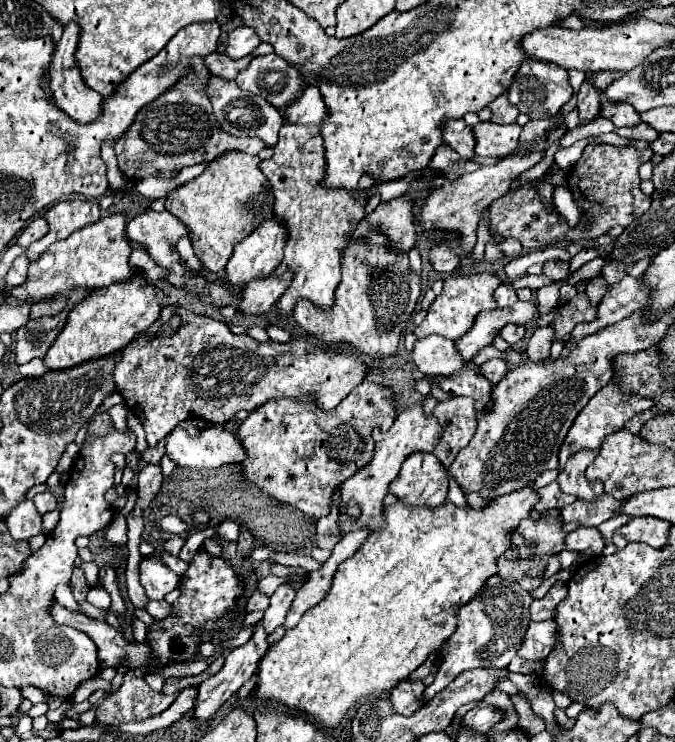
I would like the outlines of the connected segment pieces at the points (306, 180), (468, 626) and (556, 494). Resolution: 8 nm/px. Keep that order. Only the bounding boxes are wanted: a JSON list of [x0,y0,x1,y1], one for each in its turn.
[[261,124,375,318],[425,576,531,698],[535,482,575,512]]

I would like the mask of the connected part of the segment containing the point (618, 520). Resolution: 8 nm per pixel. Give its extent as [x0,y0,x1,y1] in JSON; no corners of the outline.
[599,514,631,542]

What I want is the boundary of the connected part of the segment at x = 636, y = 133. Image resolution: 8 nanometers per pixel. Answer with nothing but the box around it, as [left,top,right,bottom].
[617,122,659,142]

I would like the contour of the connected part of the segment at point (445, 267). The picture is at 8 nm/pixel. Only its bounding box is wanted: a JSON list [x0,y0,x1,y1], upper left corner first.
[429,242,461,274]

